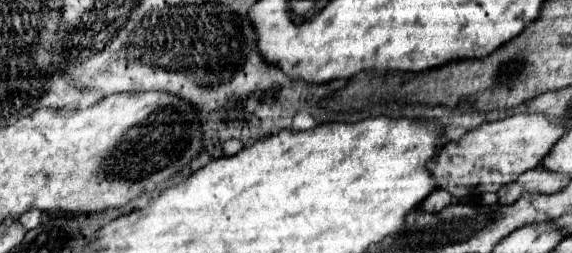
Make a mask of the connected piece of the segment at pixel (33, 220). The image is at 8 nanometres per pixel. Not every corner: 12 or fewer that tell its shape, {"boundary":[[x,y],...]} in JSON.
{"boundary":[[27,210],[19,218],[25,230],[41,224],[41,210]]}

